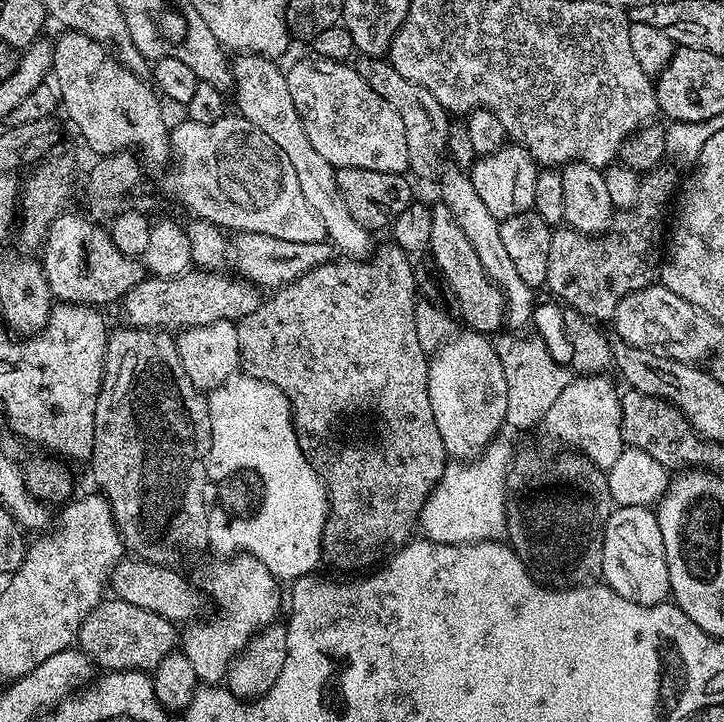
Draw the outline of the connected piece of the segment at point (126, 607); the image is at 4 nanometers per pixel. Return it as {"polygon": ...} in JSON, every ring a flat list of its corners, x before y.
{"polygon":[[119,598,108,599,101,599,100,603,92,607,86,614,80,627,79,647,87,652,93,661,99,664,100,660,101,669,104,670,154,670,162,662,162,658,166,658,166,654,170,654,177,647,177,625,150,610,142,610,142,606,134,606]]}

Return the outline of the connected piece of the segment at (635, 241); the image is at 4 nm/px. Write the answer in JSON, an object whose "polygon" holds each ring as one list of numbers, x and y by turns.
{"polygon":[[657,167,641,179,637,201,632,208,625,208,613,215,607,232,598,236,587,236,586,233,577,232,575,228,567,226,557,227,553,231,550,238,550,270,546,270,546,288,553,292,552,296,557,301,563,302,567,307,587,316,593,322,601,322,600,320,608,322,613,319,615,307,624,296,657,283,660,275,662,245,666,240,664,207,667,206,668,199,671,196,673,199,674,196,672,172,666,167]]}

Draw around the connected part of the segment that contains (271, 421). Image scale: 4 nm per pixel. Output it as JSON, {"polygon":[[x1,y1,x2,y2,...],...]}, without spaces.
{"polygon":[[237,374,226,378,226,382,222,382,218,387,211,389,207,393,208,409,210,410,210,430,212,431,212,441,210,442,210,450,208,451,208,482,209,485,224,484,227,480,236,480,239,476,245,476,248,484,252,488,260,487,260,501,251,508,248,504,240,504,244,500,244,492,240,488,232,488,228,492,229,504,220,504,209,507,208,510,208,544,216,552,235,553,239,550,241,553,258,558,270,570,270,574,276,577,280,582,291,582,300,576,307,576,313,573,316,563,321,563,320,543,324,541,324,527,328,521,328,491,324,489,324,481,320,475,310,466,310,462,306,462,306,454,302,454,302,446,298,446,298,438,296,437,296,427,292,421,292,407,288,405,286,394,282,394,282,390,278,390,278,386,274,386,265,380,259,380,256,376,247,374]]}

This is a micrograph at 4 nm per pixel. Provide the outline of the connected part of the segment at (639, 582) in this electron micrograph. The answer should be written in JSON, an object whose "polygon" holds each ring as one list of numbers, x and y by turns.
{"polygon":[[613,507,604,527,600,572,603,583,630,602,664,604,669,599,672,587,666,566,666,546,662,546,662,529,651,507]]}

